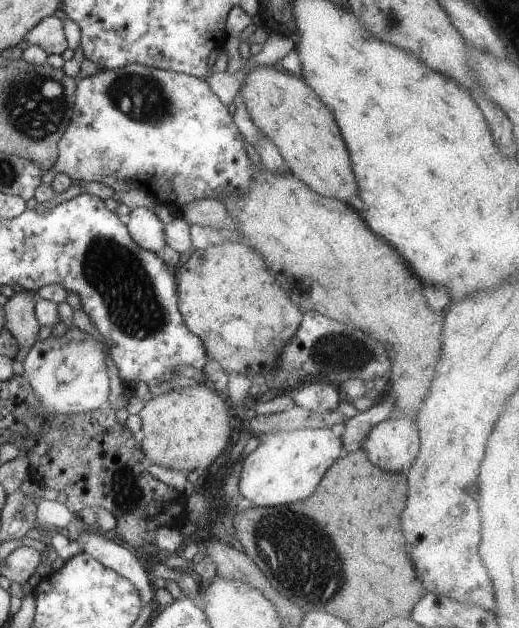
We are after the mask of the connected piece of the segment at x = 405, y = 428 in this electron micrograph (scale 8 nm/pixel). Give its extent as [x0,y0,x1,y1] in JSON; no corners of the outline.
[361,417,420,471]

